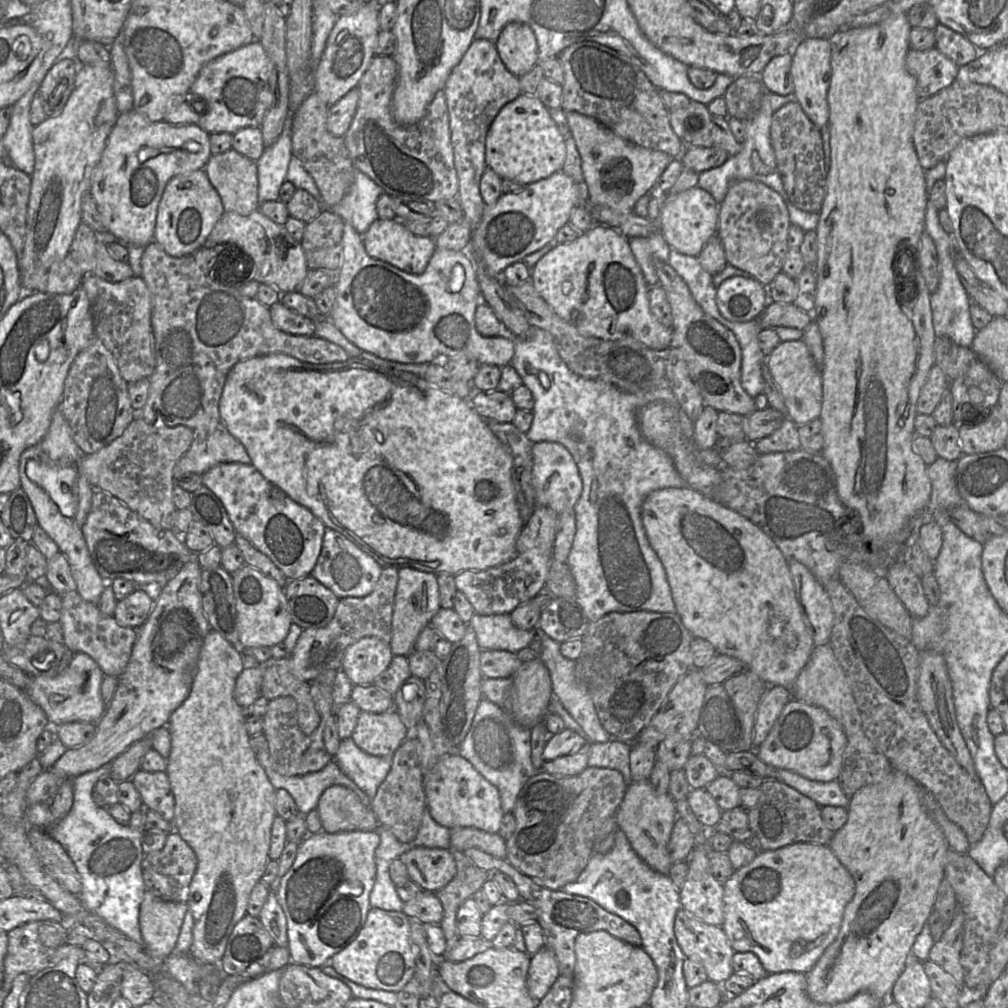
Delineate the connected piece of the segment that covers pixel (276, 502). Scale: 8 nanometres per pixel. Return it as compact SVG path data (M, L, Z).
M218 464L202 475L202 484L222 501L236 533L268 556L288 580L310 576L321 552L326 526L309 509L298 504L279 487L270 483L252 464Z

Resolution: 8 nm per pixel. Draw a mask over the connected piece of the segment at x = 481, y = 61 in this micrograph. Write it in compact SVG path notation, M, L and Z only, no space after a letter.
M474 39L461 61L453 68L443 87L449 112L454 166L458 178L457 198L468 220L472 233L485 212L480 194L480 181L486 166L485 141L493 120L501 108L520 93L519 77L512 74L502 62L495 44L487 39Z

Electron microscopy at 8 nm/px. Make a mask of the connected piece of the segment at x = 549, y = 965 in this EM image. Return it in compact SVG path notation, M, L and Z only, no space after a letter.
M544 946L540 951L531 955L527 987L536 1002L547 994L556 981L558 974L558 961L550 948Z

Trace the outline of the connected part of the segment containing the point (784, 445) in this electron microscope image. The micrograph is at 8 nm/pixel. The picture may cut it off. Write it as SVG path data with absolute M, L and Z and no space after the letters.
M785 416L777 430L757 440L753 443L753 446L759 454L798 450L801 446L797 426L791 419Z

